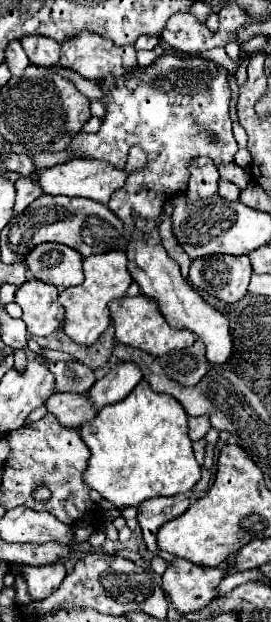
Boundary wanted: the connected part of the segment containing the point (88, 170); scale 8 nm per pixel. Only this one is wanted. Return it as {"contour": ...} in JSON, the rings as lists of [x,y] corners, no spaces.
{"contour":[[[72,159],[62,165],[54,165],[48,169],[36,169],[36,181],[42,187],[46,195],[68,195],[68,197],[88,197],[100,203],[108,203],[110,195],[124,183],[128,177],[126,171],[120,171],[112,167],[106,161],[96,161],[96,159]]]}

